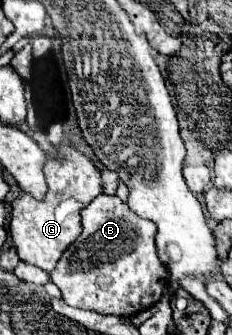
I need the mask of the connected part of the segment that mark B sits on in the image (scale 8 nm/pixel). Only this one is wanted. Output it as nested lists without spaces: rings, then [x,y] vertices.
[[[99,194],[89,202],[83,208],[81,218],[83,232],[67,252],[63,252],[51,272],[51,280],[61,290],[63,300],[75,308],[121,318],[131,318],[137,312],[155,306],[169,284],[167,266],[157,256],[157,226],[151,220],[137,216],[117,196],[107,194]]]

